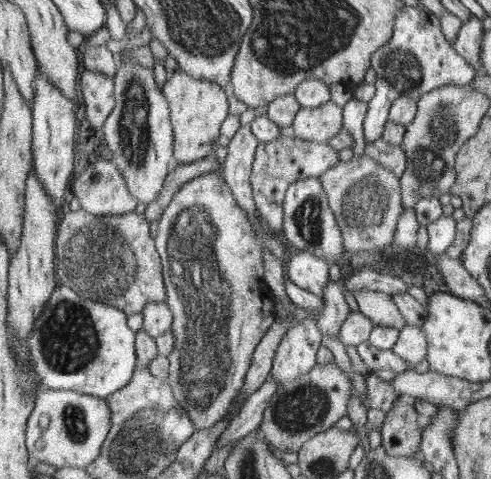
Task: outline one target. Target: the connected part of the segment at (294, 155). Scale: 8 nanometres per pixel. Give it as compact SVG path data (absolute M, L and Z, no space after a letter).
M281 137L273 144L258 142L248 181L257 215L273 236L282 237L282 202L286 188L296 180L318 177L337 162L337 150L325 143L313 143L296 137Z

